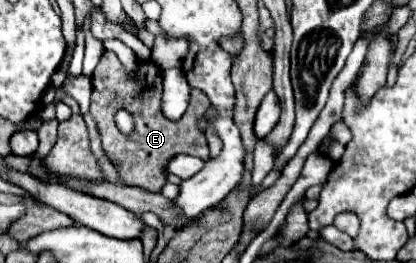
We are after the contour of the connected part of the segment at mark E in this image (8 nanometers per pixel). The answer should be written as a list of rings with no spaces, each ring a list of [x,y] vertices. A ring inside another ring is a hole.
[[[105,52],[91,76],[93,80],[93,94],[91,94],[91,114],[99,126],[99,132],[101,132],[101,142],[103,142],[103,148],[105,152],[109,154],[109,158],[113,162],[119,162],[119,176],[123,178],[125,184],[129,186],[141,186],[149,192],[159,192],[159,186],[165,184],[165,168],[167,168],[167,162],[169,158],[173,158],[175,154],[191,154],[191,156],[197,156],[201,160],[209,160],[209,146],[207,146],[207,140],[205,140],[205,134],[199,130],[199,118],[203,114],[197,114],[197,94],[203,94],[201,90],[197,88],[191,88],[191,94],[189,94],[189,106],[185,110],[185,114],[179,118],[179,120],[169,120],[163,110],[161,110],[161,98],[163,98],[163,84],[161,84],[161,70],[153,64],[153,62],[145,62],[145,64],[139,64],[137,72],[135,74],[127,74],[119,62],[119,58],[115,56],[115,52]],[[117,108],[127,108],[133,118],[135,118],[135,134],[133,138],[127,138],[123,136],[115,122],[113,122],[113,114]]]

